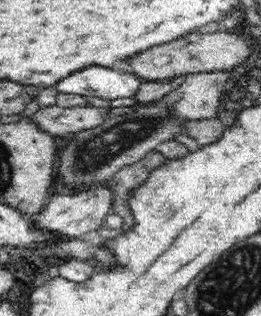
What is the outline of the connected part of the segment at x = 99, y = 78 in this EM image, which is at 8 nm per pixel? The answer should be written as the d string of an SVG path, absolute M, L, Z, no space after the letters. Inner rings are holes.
M91 65L72 72L54 88L65 94L116 100L135 96L142 78L135 73L113 70L112 67Z

